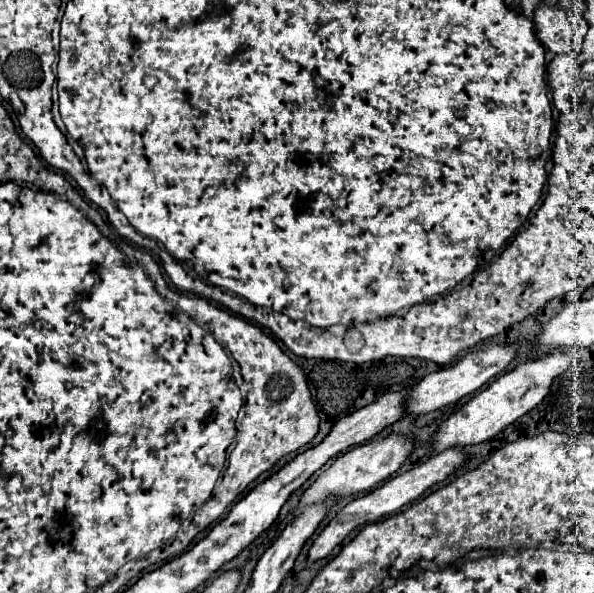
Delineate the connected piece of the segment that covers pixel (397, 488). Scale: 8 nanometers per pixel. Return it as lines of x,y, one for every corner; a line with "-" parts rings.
456,448
444,450
442,454
436,454
436,456
428,458
424,464
420,464
420,466
416,466
416,468
404,472
404,474
398,474
398,476
386,480
386,482
384,482
382,486
378,486
374,492
364,494
364,496
352,500
350,504
346,504
346,506
326,524
326,528
324,528
324,530
318,534
318,538
312,542
312,546
310,546
310,550
308,550
308,564
314,564
316,560
326,558
326,556
328,556
352,530
356,530
358,526
376,522
376,520
380,520
382,516
390,516
390,514
398,512
398,510
400,510
402,506
406,506
408,502
414,502
414,500
420,498
430,486
442,482
448,474
452,474
464,460
466,460
466,456
464,456
460,450
456,450

